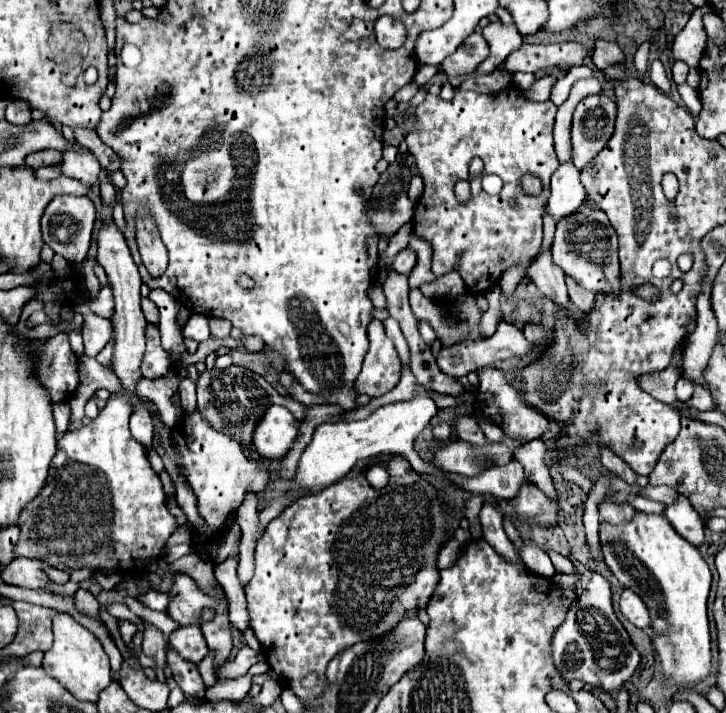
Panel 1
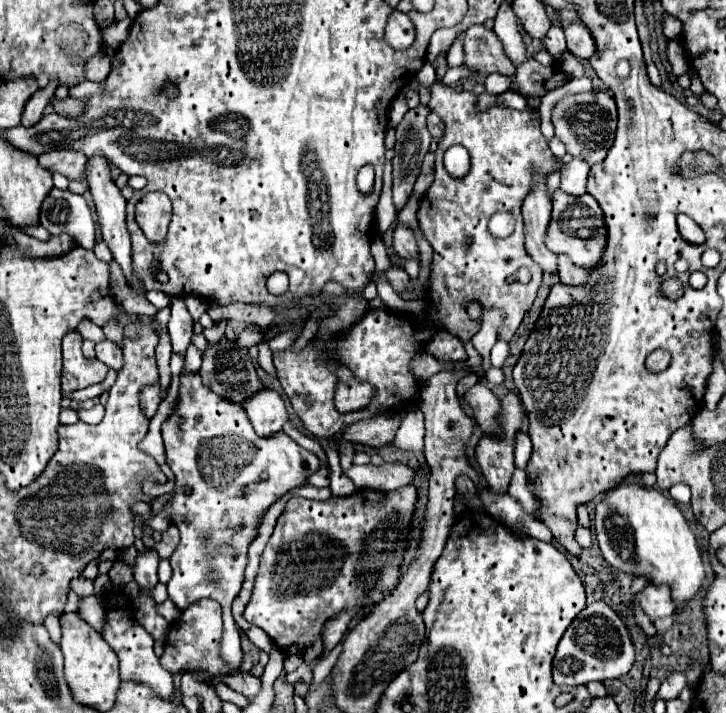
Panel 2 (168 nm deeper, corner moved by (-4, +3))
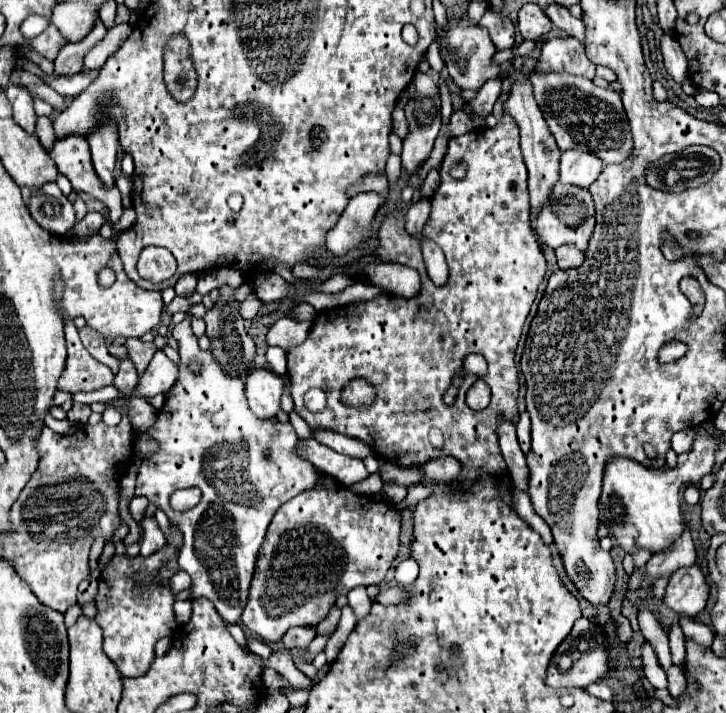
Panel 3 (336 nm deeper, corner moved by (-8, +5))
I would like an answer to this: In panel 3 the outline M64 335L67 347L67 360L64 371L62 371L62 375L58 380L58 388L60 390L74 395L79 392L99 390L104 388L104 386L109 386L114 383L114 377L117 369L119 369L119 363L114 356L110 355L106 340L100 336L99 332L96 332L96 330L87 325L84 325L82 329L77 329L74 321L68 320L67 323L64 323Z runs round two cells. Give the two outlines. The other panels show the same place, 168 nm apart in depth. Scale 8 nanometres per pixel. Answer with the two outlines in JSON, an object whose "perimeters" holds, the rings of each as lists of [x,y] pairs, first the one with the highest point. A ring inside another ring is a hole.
{"perimeters":[[[[74,321],[64,323],[67,360],[58,380],[58,388],[70,394],[90,392],[114,383],[115,372],[102,364],[82,344]]],[[[87,325],[79,329],[79,335],[82,344],[84,344],[84,347],[86,347],[91,356],[102,362],[102,364],[108,365],[113,372],[117,373],[119,363],[114,356],[110,355],[105,338],[102,338],[99,332],[96,332],[96,330]]]]}

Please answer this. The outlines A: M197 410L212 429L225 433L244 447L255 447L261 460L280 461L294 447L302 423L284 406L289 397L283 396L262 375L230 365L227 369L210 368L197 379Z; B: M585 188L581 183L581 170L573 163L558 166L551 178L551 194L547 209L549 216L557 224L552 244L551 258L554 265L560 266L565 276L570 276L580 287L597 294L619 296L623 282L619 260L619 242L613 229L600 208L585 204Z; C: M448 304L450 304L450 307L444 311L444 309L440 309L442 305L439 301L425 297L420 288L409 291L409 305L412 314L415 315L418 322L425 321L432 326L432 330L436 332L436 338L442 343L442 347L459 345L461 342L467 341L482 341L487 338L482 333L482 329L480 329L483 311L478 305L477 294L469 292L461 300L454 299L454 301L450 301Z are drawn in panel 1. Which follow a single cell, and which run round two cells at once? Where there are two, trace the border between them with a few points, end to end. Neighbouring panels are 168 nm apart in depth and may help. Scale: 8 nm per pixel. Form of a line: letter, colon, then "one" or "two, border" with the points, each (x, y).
A: two, border (283, 405), (280, 402), (275, 402), (265, 410), (252, 433), (253, 445)
B: two, border (585, 204), (582, 204), (574, 212), (556, 223)
C: one

